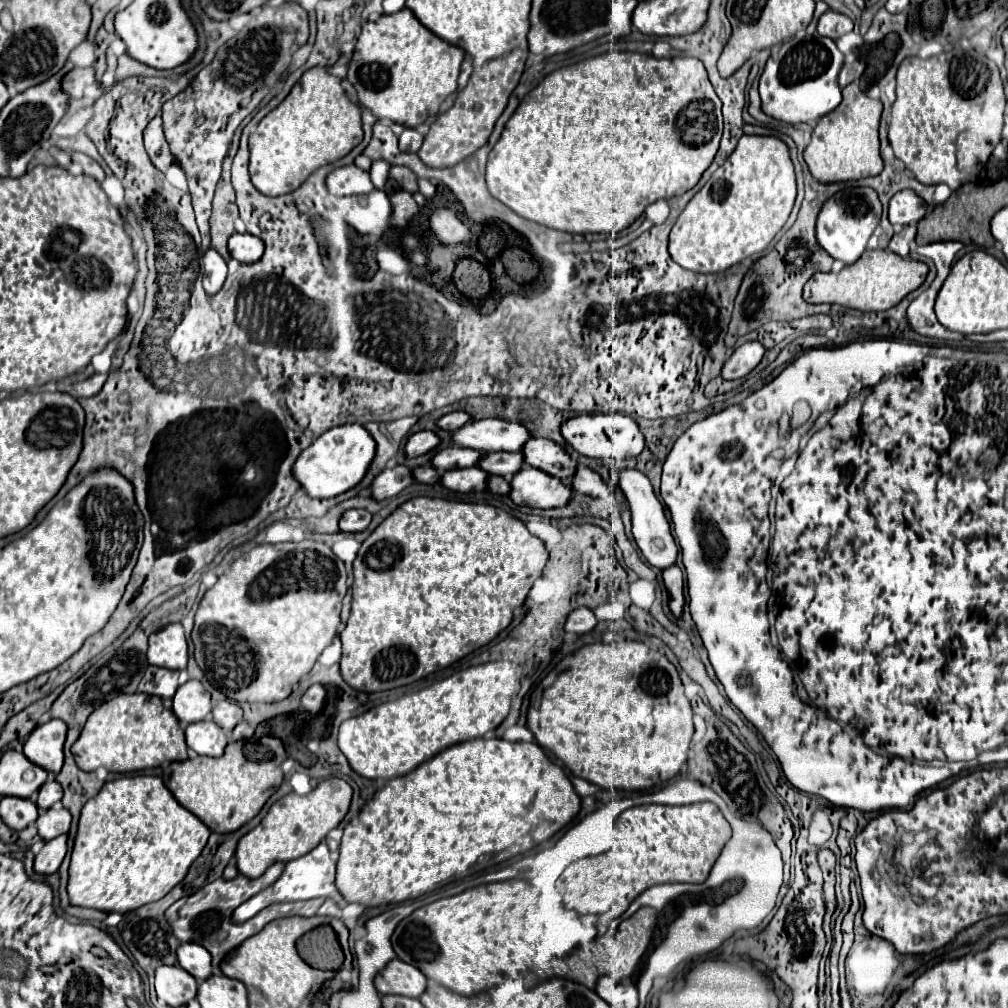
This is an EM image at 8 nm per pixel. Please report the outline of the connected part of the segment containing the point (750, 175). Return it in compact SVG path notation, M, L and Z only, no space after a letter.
M742 135L732 155L690 199L670 233L670 255L684 269L720 273L764 251L786 223L796 201L788 145L778 137Z

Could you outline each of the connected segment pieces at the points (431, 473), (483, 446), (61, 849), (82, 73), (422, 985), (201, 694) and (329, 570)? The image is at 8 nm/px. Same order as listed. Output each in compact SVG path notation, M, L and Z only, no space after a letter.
M430 465L428 467L414 467L412 469L412 477L416 481L420 481L420 483L438 483L438 479L440 479L436 469L430 467Z
M478 419L462 425L452 433L452 445L468 447L480 453L492 451L520 451L530 433L524 425L504 419Z
M58 835L56 839L50 839L44 843L44 847L40 849L40 853L34 859L34 871L42 873L42 875L50 875L56 873L64 855L66 855L66 841L68 835Z
M76 67L62 79L62 87L64 87L64 91L68 91L68 95L72 99L80 99L84 95L84 89L94 83L96 83L94 67L84 67L84 69Z
M392 959L376 975L374 985L382 995L420 997L426 991L426 977L414 965L408 965L402 959Z
M190 679L188 683L180 685L174 695L174 707L180 725L186 729L190 723L204 721L210 717L212 705L210 705L210 693L204 689L204 685L196 679Z
M300 541L300 543L276 543L276 545L256 545L254 549L250 549L248 553L244 553L242 557L238 557L216 581L214 587L210 587L196 611L196 623L194 623L194 631L192 631L192 643L196 647L194 655L196 655L196 663L198 667L204 671L206 679L220 691L224 693L228 699L234 701L248 701L248 703L276 703L286 699L292 693L292 687L306 675L310 673L310 669L314 667L316 659L320 657L320 653L332 643L332 639L336 637L338 625L340 625L340 609L342 609L342 599L346 595L346 567L344 563L334 555L332 559L332 549L326 547L324 543L316 543L316 541Z

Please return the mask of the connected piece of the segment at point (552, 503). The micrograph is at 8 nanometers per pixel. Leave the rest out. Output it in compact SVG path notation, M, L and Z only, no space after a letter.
M522 467L510 479L508 495L516 505L552 509L564 507L572 497L572 489L560 479L552 479L552 475L544 475L532 467Z

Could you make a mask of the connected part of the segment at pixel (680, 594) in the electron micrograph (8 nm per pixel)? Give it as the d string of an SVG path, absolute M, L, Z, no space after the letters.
M670 565L662 569L662 579L670 595L670 609L676 617L680 617L684 607L684 575L678 565Z

